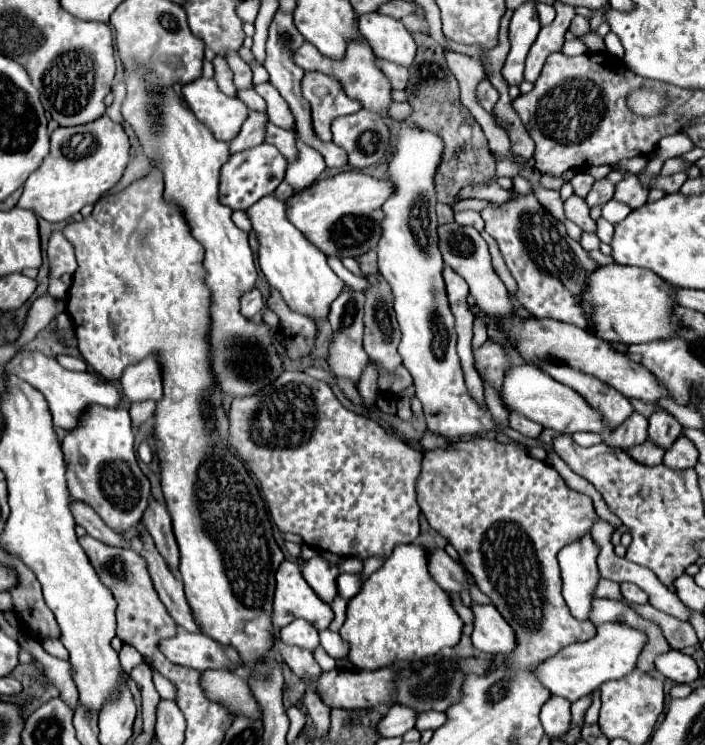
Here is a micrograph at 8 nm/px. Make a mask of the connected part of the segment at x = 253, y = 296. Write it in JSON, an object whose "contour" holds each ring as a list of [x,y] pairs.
{"contour":[[[255,287],[251,293],[247,293],[247,295],[241,297],[241,313],[243,313],[245,317],[249,317],[249,319],[257,317],[257,313],[259,313],[263,307],[265,307],[265,299],[263,299],[263,295],[261,295],[261,291],[259,291],[257,287]]]}

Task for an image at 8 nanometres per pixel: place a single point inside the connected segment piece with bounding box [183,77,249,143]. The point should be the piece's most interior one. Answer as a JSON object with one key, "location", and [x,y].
{"location":[224,115]}

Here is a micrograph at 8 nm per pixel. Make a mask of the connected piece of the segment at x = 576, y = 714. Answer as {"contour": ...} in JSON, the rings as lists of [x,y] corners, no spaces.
{"contour":[[[591,695],[581,697],[579,701],[575,701],[575,703],[571,705],[571,729],[573,729],[573,727],[581,727],[581,725],[583,725],[585,711],[587,711],[587,707],[589,707],[589,705],[591,705]]]}

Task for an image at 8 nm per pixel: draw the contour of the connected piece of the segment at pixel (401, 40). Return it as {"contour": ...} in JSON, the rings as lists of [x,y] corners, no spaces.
{"contour":[[[365,13],[359,17],[359,31],[365,35],[367,43],[379,59],[389,59],[391,63],[403,67],[409,67],[409,63],[413,63],[417,45],[399,19]]]}

